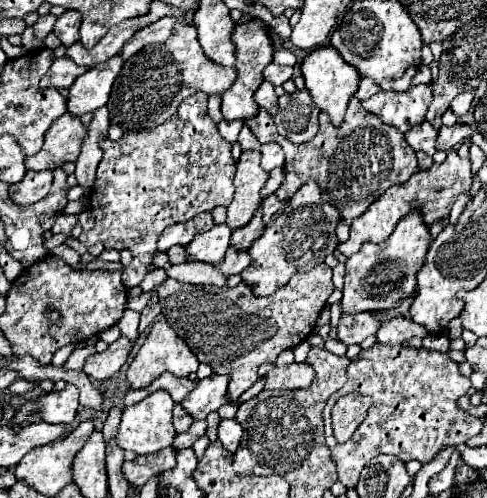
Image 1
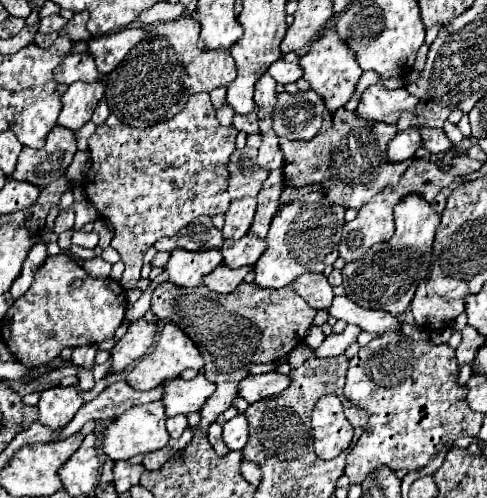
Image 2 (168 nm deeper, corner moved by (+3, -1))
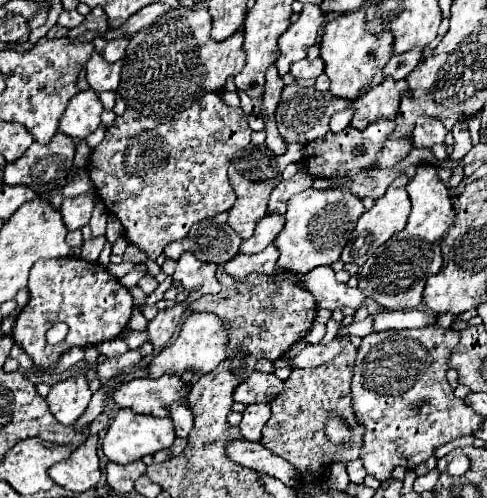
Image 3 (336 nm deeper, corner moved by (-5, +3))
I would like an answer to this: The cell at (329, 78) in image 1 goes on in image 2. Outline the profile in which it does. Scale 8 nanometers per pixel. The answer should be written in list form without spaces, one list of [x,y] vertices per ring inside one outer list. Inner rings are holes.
[[[334,28],[326,30],[322,34],[322,38],[312,44],[312,48],[300,58],[300,66],[304,70],[304,80],[310,84],[310,88],[316,94],[322,96],[322,100],[330,112],[336,112],[350,100],[350,96],[362,76],[362,68],[356,64],[356,58],[352,56],[352,52],[348,52],[348,46],[336,36]]]

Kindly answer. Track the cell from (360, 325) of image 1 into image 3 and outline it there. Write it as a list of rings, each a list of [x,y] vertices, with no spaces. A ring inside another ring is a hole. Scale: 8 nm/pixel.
[[[334,338],[330,344],[308,344],[302,352],[298,352],[292,360],[290,360],[290,368],[316,368],[320,364],[326,364],[328,360],[332,360],[334,356],[338,356],[346,346],[350,344],[350,338]]]

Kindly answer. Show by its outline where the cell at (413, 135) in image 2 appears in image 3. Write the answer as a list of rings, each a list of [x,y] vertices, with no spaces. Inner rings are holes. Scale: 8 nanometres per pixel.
[[[410,138],[386,140],[382,148],[382,156],[376,160],[376,168],[394,168],[410,150],[412,150]]]

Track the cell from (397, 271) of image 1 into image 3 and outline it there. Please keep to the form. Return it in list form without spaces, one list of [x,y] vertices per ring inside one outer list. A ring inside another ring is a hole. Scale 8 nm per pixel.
[[[420,162],[416,168],[416,176],[408,182],[406,190],[412,200],[412,212],[406,228],[392,236],[388,244],[382,244],[376,250],[376,256],[368,258],[358,272],[358,288],[364,292],[364,296],[372,298],[386,310],[412,310],[422,302],[422,292],[428,276],[436,274],[442,266],[442,236],[454,222],[452,196],[446,184],[438,178],[438,170],[434,164]]]

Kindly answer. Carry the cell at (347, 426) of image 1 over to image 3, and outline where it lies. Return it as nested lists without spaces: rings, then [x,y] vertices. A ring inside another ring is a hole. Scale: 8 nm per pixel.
[[[348,344],[348,348],[344,348],[342,354],[338,354],[322,366],[308,370],[292,370],[290,378],[284,382],[284,390],[272,402],[272,418],[262,428],[260,444],[294,464],[298,474],[302,474],[302,480],[306,482],[320,480],[322,472],[332,462],[347,465],[348,462],[359,458],[364,426],[358,424],[351,407],[350,386],[354,360],[356,346]],[[329,416],[340,416],[353,429],[353,436],[345,445],[334,445],[326,438],[324,422]]]

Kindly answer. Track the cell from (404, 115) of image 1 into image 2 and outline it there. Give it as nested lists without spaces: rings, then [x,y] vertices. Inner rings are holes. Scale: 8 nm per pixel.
[[[382,84],[370,86],[356,108],[358,116],[366,120],[376,120],[376,122],[386,122],[386,124],[396,124],[402,112],[414,112],[420,100],[412,96],[406,88],[398,90],[386,90]]]

